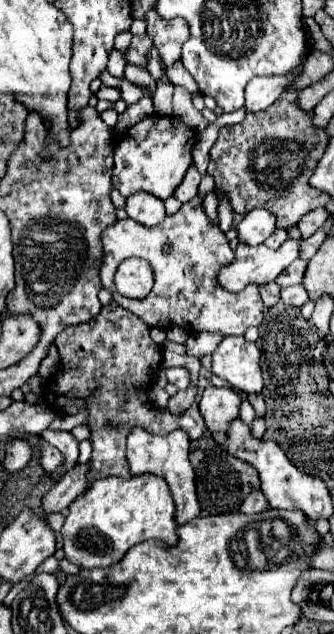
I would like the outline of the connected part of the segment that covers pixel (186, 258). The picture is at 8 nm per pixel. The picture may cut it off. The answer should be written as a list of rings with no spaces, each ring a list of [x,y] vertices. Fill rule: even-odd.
[[[195,197],[181,205],[179,215],[167,215],[167,219],[155,227],[141,225],[133,219],[117,219],[113,225],[109,225],[103,231],[103,263],[99,277],[103,287],[113,293],[113,301],[137,315],[149,327],[183,327],[195,333],[209,331],[219,335],[243,335],[249,327],[261,325],[263,301],[259,295],[259,285],[255,283],[247,285],[241,293],[235,295],[219,285],[219,271],[233,261],[235,251],[231,249],[225,233],[207,217],[201,199]],[[165,245],[169,245],[169,251],[163,251]],[[129,257],[145,259],[153,267],[155,285],[151,293],[141,301],[119,295],[113,285],[117,267]]]

